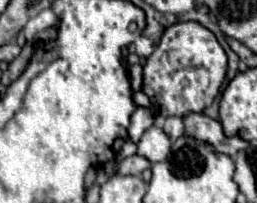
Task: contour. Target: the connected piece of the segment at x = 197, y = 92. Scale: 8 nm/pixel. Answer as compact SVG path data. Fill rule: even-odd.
M176 22L164 30L156 50L146 58L142 92L150 98L150 110L158 118L204 112L220 92L226 68L226 52L208 28L198 22Z

